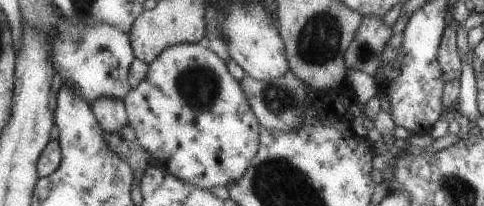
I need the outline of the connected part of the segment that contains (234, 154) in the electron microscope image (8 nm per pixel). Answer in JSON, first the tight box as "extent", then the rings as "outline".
{"extent":[124,42,262,189],"outline":[[[203,42],[196,44],[177,44],[164,49],[164,51],[161,52],[161,55],[157,57],[153,63],[150,63],[150,68],[145,81],[136,88],[132,88],[132,91],[128,93],[128,97],[124,102],[128,109],[128,116],[130,119],[129,125],[133,127],[133,129],[136,129],[138,142],[145,149],[148,149],[149,153],[153,156],[154,165],[164,166],[169,170],[169,173],[173,173],[174,176],[183,178],[190,184],[195,184],[205,189],[211,189],[211,187],[217,187],[218,185],[227,186],[229,183],[240,180],[241,177],[247,173],[248,167],[252,164],[252,161],[258,154],[262,133],[260,119],[253,111],[244,87],[240,84],[239,80],[231,75],[231,71],[227,69],[225,60],[221,59],[217,53],[210,51]]]}

